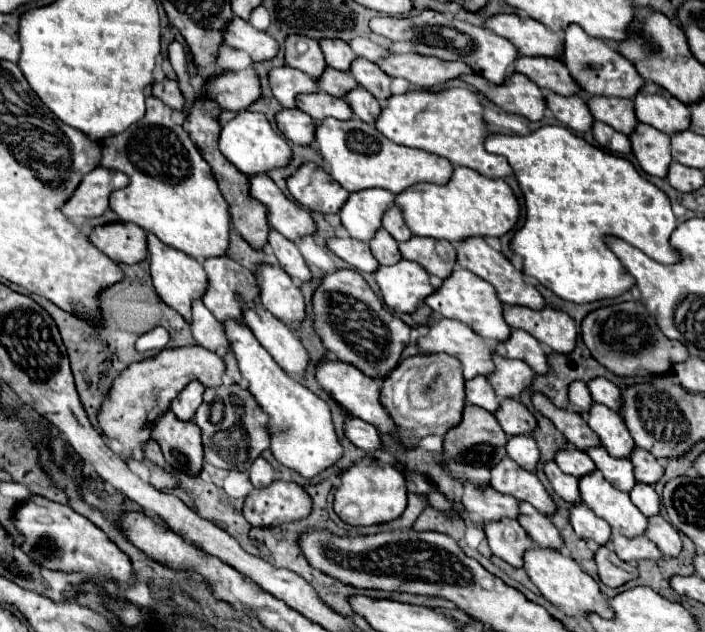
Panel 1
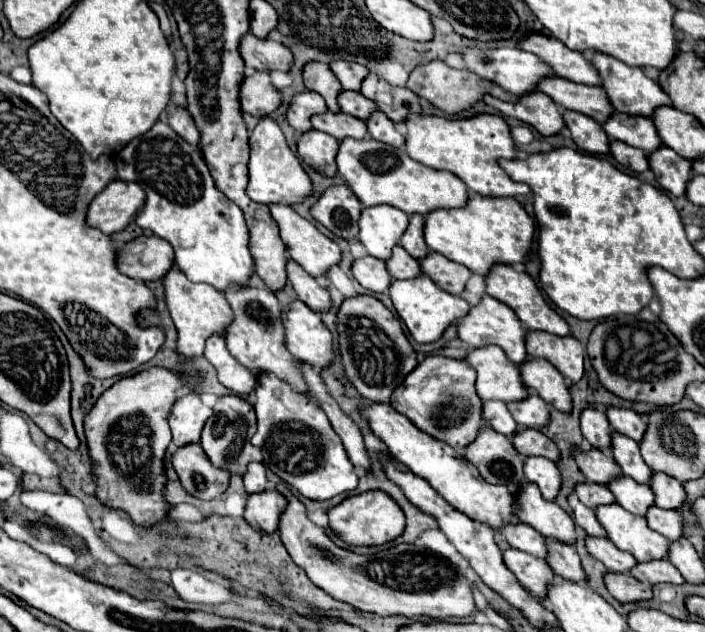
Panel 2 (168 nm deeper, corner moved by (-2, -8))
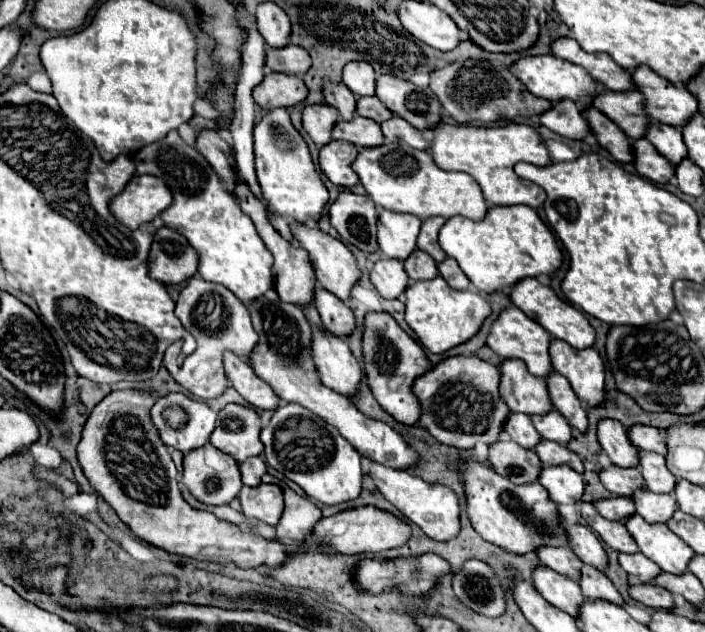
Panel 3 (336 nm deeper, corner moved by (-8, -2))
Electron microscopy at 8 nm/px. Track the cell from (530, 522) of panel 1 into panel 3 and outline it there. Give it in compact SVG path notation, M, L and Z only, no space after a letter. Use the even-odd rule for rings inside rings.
M583 565L583 579L579 581L579 585L583 589L583 595L591 601L609 601L609 603L625 607L623 597L601 571L595 571L595 569Z

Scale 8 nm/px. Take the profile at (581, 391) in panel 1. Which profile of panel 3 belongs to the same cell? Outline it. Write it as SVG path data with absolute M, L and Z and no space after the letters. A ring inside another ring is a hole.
M603 421L597 427L599 443L603 451L609 455L611 463L617 467L637 467L639 465L639 451L629 441L627 431L619 427L619 423Z

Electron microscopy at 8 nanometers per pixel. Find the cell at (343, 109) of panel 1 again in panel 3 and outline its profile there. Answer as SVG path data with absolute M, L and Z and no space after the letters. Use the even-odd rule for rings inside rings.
M355 115L351 123L339 121L333 131L333 139L341 139L347 143L353 143L357 149L369 149L369 147L379 147L385 145L385 137L381 133L381 127L371 121Z

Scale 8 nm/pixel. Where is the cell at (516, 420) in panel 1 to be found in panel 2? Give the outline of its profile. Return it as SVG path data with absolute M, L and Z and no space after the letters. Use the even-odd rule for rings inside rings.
M521 429L521 431L517 431L511 437L511 443L517 449L517 453L523 455L523 457L539 455L539 457L547 457L551 461L559 459L557 445L537 429Z

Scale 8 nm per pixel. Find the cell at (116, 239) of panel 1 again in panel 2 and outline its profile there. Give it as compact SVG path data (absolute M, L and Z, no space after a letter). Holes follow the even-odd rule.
M147 237L141 243L135 239L117 247L117 267L123 275L141 281L157 281L173 267L173 249L161 237ZM137 243L137 247L133 247Z

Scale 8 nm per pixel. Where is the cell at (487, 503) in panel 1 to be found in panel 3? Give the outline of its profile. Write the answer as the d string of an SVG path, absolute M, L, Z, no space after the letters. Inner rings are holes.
M543 547L537 555L541 559L541 565L545 565L545 567L549 567L549 569L553 569L553 571L557 571L573 581L579 581L583 563L579 561L579 557L571 549Z

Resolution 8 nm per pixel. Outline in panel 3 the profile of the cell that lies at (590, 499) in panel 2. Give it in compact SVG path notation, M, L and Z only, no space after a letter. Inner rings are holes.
M623 497L601 499L599 503L593 503L593 505L609 521L627 521L631 515L635 515L635 503L631 499L623 499Z

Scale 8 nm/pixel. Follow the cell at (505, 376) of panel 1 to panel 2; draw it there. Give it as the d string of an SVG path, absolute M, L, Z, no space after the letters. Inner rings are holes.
M529 393L525 399L521 401L511 401L507 403L509 413L513 415L513 419L517 421L519 427L541 427L547 423L549 419L549 405L535 393L535 397Z

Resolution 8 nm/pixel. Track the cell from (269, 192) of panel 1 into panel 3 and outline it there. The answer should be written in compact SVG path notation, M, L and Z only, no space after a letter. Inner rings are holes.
M297 223L291 225L291 231L295 231L295 243L301 245L303 249L307 249L313 269L317 273L317 285L329 293L333 293L335 297L339 297L343 303L347 303L351 299L351 289L359 283L361 279L361 271L357 267L357 261L353 257L353 253L345 247L345 243L341 243L339 239L333 239L331 235L323 233L317 227L299 227Z

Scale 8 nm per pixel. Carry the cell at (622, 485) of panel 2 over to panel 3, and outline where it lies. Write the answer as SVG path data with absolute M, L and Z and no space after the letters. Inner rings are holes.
M647 489L637 491L633 495L633 503L637 507L637 513L647 523L667 523L679 509L675 495L655 495L653 491Z

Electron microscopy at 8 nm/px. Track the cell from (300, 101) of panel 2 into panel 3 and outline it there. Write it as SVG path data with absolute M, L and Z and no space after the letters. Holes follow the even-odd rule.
M315 105L315 107L303 109L303 127L319 147L325 147L327 143L331 143L331 129L337 121L339 121L339 115L335 107Z

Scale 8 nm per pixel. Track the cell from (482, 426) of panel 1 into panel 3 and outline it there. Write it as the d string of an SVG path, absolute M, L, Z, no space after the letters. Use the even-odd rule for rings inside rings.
M497 441L489 447L489 463L511 483L533 483L543 469L535 451L523 451L515 441Z

